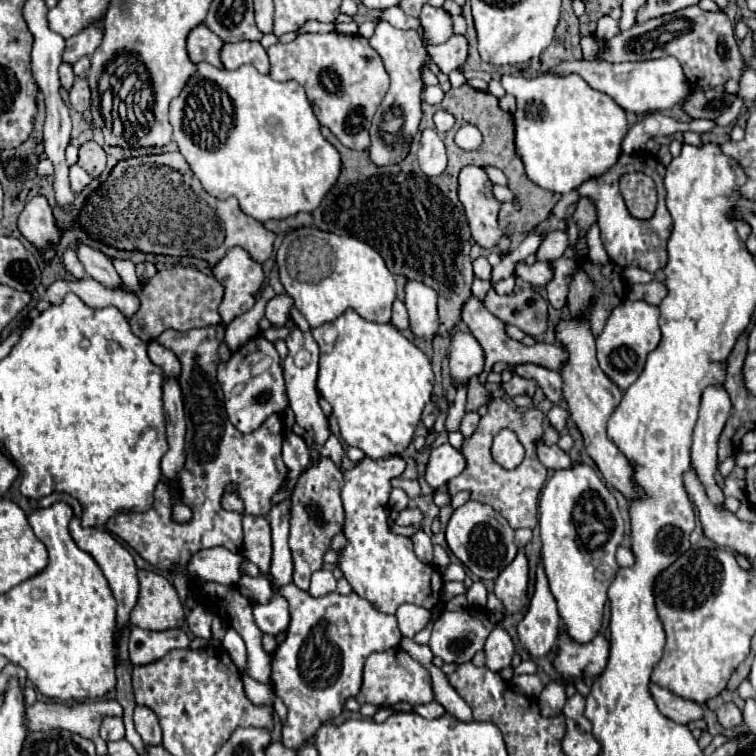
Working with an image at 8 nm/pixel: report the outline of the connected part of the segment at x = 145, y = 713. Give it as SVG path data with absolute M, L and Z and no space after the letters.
M136 707L134 709L134 725L136 725L136 731L140 733L146 747L160 745L162 731L160 731L160 725L158 725L158 717L152 709Z

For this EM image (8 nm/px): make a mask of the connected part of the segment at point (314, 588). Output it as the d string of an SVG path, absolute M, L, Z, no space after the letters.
M320 569L312 575L312 583L310 583L310 595L312 597L322 597L328 595L336 589L336 579L332 575L332 571L328 569Z

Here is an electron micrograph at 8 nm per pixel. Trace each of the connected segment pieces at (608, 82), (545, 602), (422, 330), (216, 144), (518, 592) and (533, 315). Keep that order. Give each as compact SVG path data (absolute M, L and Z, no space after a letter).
M660 57L660 59L650 59L650 61L636 61L636 63L608 63L604 59L594 59L594 61L562 61L554 69L550 69L554 75L570 75L578 73L588 85L600 93L610 95L624 111L636 113L636 115L646 115L654 111L666 111L686 99L690 93L688 79L682 73L680 63L674 57Z
M540 565L536 571L534 597L530 599L530 607L524 619L518 623L520 645L532 657L546 657L558 639L558 629L560 615L556 609L556 599L548 589L548 579Z
M408 281L406 307L410 313L410 331L426 341L432 341L438 333L436 291L420 281Z
M200 63L196 65L196 73L186 81L184 89L180 91L180 95L172 101L170 105L170 123L174 127L174 141L178 143L178 149L180 153L184 155L184 159L188 161L190 169L194 171L194 175L200 179L202 187L216 199L228 199L228 197L236 197L238 203L240 203L240 209L258 219L258 221L268 221L268 219L284 219L284 217L292 217L300 211L314 211L320 201L326 197L328 189L336 183L338 175L340 175L340 155L338 151L322 137L320 133L320 123L306 99L306 91L300 83L296 81L286 81L286 83L280 83L280 81L274 81L270 75L262 75L258 73L252 65L242 65L240 69L236 71L228 71L228 69L216 69L208 63Z
M520 549L514 561L498 575L494 593L502 601L506 617L526 607L528 603L528 557L524 549Z
M492 287L484 297L484 305L500 321L520 327L526 335L542 335L546 331L548 303L534 289L498 295Z

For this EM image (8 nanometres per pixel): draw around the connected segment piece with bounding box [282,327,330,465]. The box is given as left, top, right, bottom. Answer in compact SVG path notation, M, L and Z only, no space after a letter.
M294 327L294 331L286 337L286 345L288 345L288 357L282 361L284 367L284 377L286 377L286 391L288 391L288 401L290 401L290 409L294 411L296 423L300 427L304 427L304 435L302 439L306 441L306 445L312 449L312 465L316 461L320 461L320 453L324 447L324 441L330 437L330 425L328 425L328 417L324 415L324 411L318 405L318 391L316 391L316 377L318 377L318 345L312 337L312 333L304 333L298 327Z

